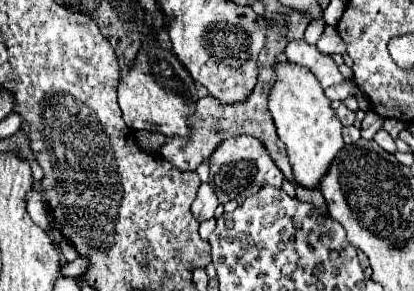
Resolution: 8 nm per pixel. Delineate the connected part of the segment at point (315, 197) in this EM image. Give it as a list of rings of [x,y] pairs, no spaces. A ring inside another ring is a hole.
[[[299,186],[297,188],[297,198],[303,200],[303,202],[311,202],[319,212],[327,214],[327,204],[325,204],[325,198],[319,190],[301,190],[301,186]]]

